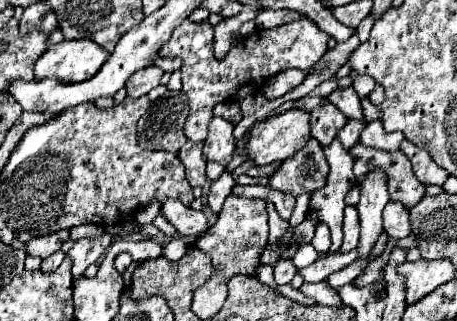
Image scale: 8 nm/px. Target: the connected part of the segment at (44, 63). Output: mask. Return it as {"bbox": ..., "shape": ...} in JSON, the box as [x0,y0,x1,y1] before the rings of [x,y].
{"bbox":[35,39,109,83],"shape":[[[73,39],[51,45],[45,55],[35,63],[35,79],[55,77],[65,83],[81,83],[83,79],[91,79],[97,75],[99,67],[103,67],[109,51],[103,51],[91,39]]]}

